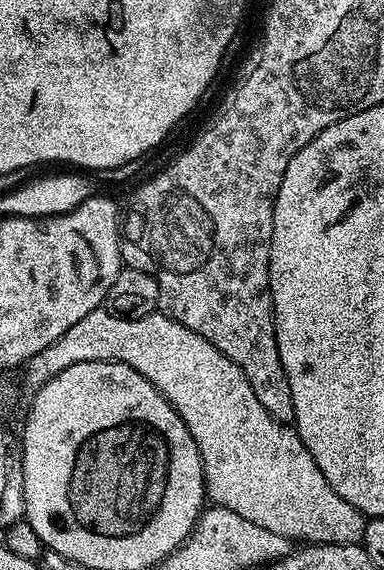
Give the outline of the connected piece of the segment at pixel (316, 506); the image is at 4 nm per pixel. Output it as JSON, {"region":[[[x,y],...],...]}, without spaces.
{"region":[[[105,309],[93,311],[88,313],[88,317],[80,317],[80,321],[76,321],[76,325],[72,325],[72,329],[68,329],[68,333],[56,337],[56,341],[52,341],[52,345],[48,345],[48,349],[40,349],[40,353],[36,353],[26,360],[24,364],[26,380],[22,383],[23,393],[26,394],[26,397],[33,397],[45,383],[52,381],[52,377],[64,373],[64,369],[68,369],[68,365],[80,365],[80,361],[123,363],[136,369],[136,373],[148,377],[148,381],[152,381],[152,385],[156,385],[158,392],[176,409],[176,413],[182,418],[184,425],[188,425],[192,439],[196,441],[196,447],[200,449],[204,481],[206,482],[206,497],[213,506],[232,509],[232,513],[240,513],[240,517],[244,517],[244,521],[252,521],[252,525],[260,525],[260,529],[268,529],[268,533],[276,533],[291,541],[302,539],[298,541],[305,541],[310,545],[325,545],[327,543],[352,545],[353,543],[361,544],[365,540],[367,516],[363,515],[360,509],[348,505],[348,501],[344,501],[344,497],[340,497],[340,493],[336,493],[336,489],[332,489],[332,485],[328,485],[328,477],[324,477],[324,473],[320,473],[320,465],[316,465],[316,461],[312,461],[312,453],[308,453],[304,441],[300,441],[297,430],[293,426],[276,421],[276,417],[272,417],[268,413],[268,409],[264,409],[264,405],[260,405],[256,393],[252,393],[252,385],[248,385],[248,377],[244,377],[242,368],[236,366],[228,357],[224,357],[224,353],[220,353],[220,349],[216,349],[216,345],[212,345],[207,339],[200,337],[200,333],[192,333],[192,329],[180,325],[176,320],[169,319],[161,313],[139,319],[125,319]]]}

